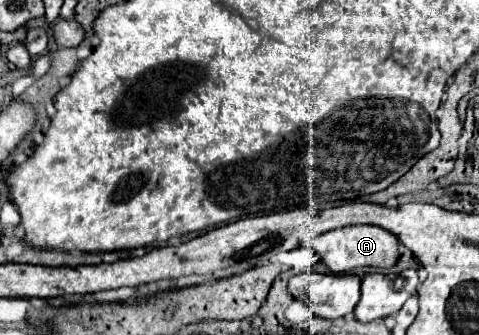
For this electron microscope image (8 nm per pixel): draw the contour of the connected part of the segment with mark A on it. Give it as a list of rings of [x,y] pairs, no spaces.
[[[351,225],[327,231],[323,235],[317,235],[309,239],[309,245],[315,249],[319,259],[333,271],[333,273],[347,273],[351,269],[359,267],[377,267],[377,269],[389,269],[399,259],[399,241],[389,231],[377,227],[377,225]]]

